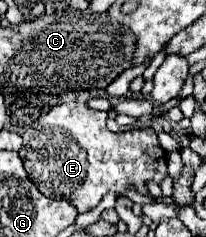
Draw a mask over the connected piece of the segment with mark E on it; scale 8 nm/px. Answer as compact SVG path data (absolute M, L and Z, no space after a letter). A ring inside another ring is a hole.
M70 101L54 105L42 119L22 133L20 157L32 183L50 199L70 201L78 213L92 211L106 193L136 191L148 195L148 181L162 183L168 177L166 151L156 133L148 129L112 133L106 127L108 111L90 109Z

